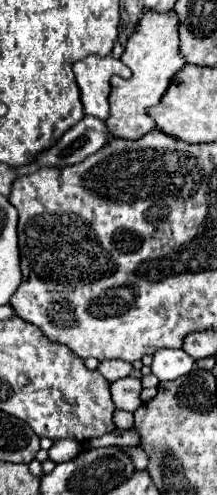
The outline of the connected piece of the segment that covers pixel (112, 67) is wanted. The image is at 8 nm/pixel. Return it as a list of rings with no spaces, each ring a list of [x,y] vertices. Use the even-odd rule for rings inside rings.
[[[87,55],[85,59],[73,65],[73,73],[77,77],[85,113],[97,119],[109,117],[109,91],[111,91],[109,79],[113,75],[121,77],[131,75],[129,67],[125,67],[119,59],[113,59],[111,55],[107,57]]]

